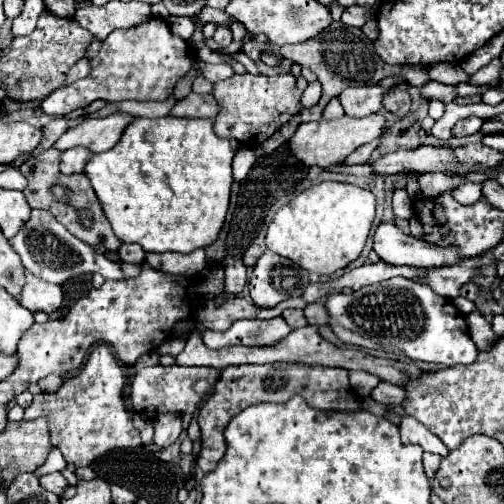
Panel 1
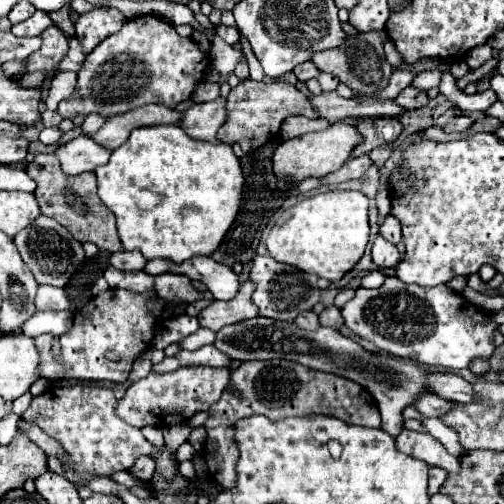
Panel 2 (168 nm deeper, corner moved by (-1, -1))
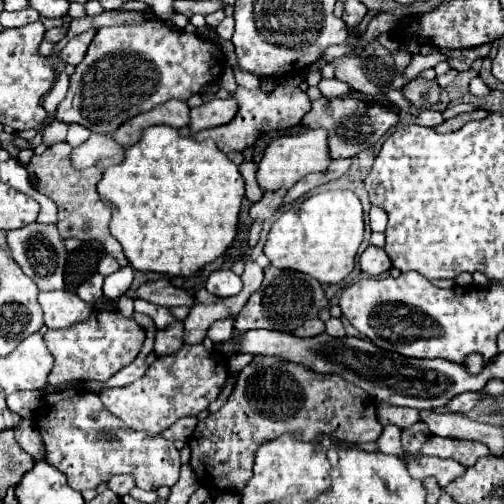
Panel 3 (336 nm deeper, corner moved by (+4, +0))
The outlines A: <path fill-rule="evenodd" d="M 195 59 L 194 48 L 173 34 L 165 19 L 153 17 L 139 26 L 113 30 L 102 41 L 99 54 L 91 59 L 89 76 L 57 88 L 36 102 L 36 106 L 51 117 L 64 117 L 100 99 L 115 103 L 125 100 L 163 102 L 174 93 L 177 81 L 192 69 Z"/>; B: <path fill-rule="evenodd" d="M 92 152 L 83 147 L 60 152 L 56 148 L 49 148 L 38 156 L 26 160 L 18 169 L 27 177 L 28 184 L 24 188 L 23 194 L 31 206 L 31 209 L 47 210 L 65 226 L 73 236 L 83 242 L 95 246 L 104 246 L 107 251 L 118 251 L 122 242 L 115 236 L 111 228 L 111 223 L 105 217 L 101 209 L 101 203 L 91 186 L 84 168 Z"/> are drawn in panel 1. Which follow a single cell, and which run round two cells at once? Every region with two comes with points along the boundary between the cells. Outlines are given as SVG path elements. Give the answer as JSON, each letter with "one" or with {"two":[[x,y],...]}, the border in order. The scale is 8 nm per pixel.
{"A":"one","B":{"two":[[62,153],[58,163],[61,172],[66,174],[83,173]]}}

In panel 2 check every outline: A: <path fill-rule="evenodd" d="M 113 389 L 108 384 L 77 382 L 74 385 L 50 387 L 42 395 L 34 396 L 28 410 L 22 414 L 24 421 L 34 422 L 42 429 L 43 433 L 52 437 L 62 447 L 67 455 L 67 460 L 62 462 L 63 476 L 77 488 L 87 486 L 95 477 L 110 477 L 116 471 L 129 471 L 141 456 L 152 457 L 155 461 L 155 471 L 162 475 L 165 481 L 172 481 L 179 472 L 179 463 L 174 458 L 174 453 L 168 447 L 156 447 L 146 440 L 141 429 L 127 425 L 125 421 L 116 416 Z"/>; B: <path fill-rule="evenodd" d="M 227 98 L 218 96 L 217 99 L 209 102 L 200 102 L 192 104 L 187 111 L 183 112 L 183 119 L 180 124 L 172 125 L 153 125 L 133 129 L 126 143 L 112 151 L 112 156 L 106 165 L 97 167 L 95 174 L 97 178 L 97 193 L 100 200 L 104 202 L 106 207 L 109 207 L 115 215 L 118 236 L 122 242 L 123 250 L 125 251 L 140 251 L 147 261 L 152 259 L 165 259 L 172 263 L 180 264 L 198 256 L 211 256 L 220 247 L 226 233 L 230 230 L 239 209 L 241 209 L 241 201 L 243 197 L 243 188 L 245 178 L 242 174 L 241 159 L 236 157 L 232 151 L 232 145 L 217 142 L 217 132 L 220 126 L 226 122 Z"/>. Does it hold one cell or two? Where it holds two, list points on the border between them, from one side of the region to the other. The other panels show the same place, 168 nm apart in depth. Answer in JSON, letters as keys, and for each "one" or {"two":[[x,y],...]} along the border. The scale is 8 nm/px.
{"A":"one","B":{"two":[[180,124],[179,126],[190,137],[216,142]]}}

